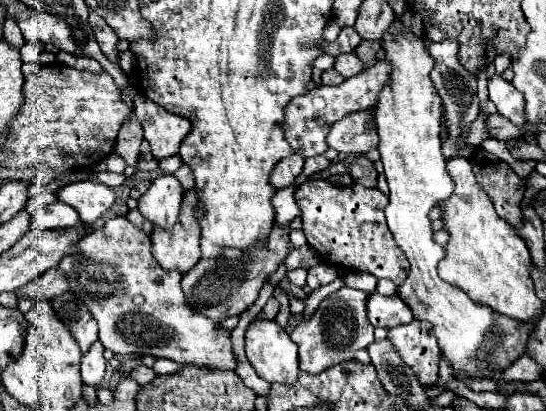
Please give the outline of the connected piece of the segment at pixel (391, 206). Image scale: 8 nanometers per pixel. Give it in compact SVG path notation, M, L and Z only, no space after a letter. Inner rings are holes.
M395 18L383 34L381 44L385 60L391 64L391 76L381 88L375 106L375 124L381 138L379 152L391 190L385 216L395 242L411 264L407 280L399 286L399 296L413 310L417 320L433 324L439 348L443 356L449 358L453 370L473 378L479 376L479 360L475 360L475 356L493 326L493 310L473 302L461 288L441 280L437 274L437 264L445 256L445 250L433 242L429 210L453 194L453 180L447 174L441 154L441 98L429 78L435 62L423 40L405 28L399 18Z

